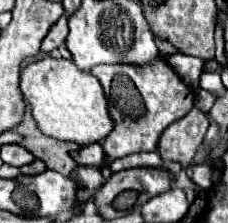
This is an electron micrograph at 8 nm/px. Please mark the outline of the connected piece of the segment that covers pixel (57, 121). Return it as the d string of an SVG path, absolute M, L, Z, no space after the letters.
M54 56L36 60L22 70L20 86L26 102L32 108L32 116L38 122L38 128L46 136L76 142L78 146L88 146L102 142L114 128L114 120L108 112L108 100L98 78L74 66L72 60Z

